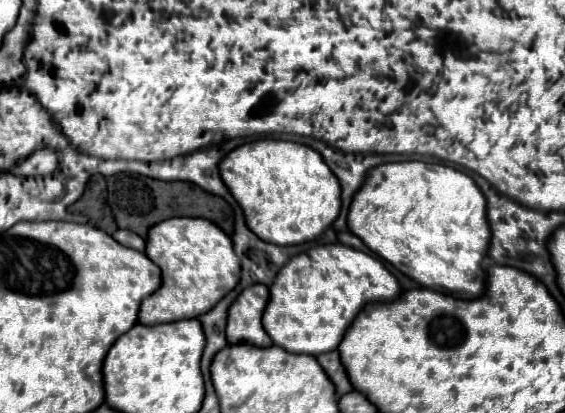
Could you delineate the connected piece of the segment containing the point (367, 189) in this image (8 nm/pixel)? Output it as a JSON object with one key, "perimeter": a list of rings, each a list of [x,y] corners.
{"perimeter":[[[409,160],[409,162],[389,162],[389,164],[379,164],[375,168],[371,168],[365,176],[365,182],[361,186],[361,190],[355,192],[353,202],[349,206],[349,214],[347,214],[347,228],[363,240],[363,244],[375,252],[379,258],[383,258],[385,262],[389,262],[393,268],[397,268],[399,272],[403,272],[405,276],[409,276],[411,280],[415,280],[419,286],[425,288],[433,288],[439,292],[447,292],[451,296],[457,298],[475,298],[479,294],[483,294],[485,290],[485,272],[481,268],[481,260],[487,256],[487,222],[483,222],[483,194],[479,194],[479,188],[475,186],[475,182],[471,182],[471,178],[455,168],[443,166],[443,164],[427,164],[421,160]]]}

